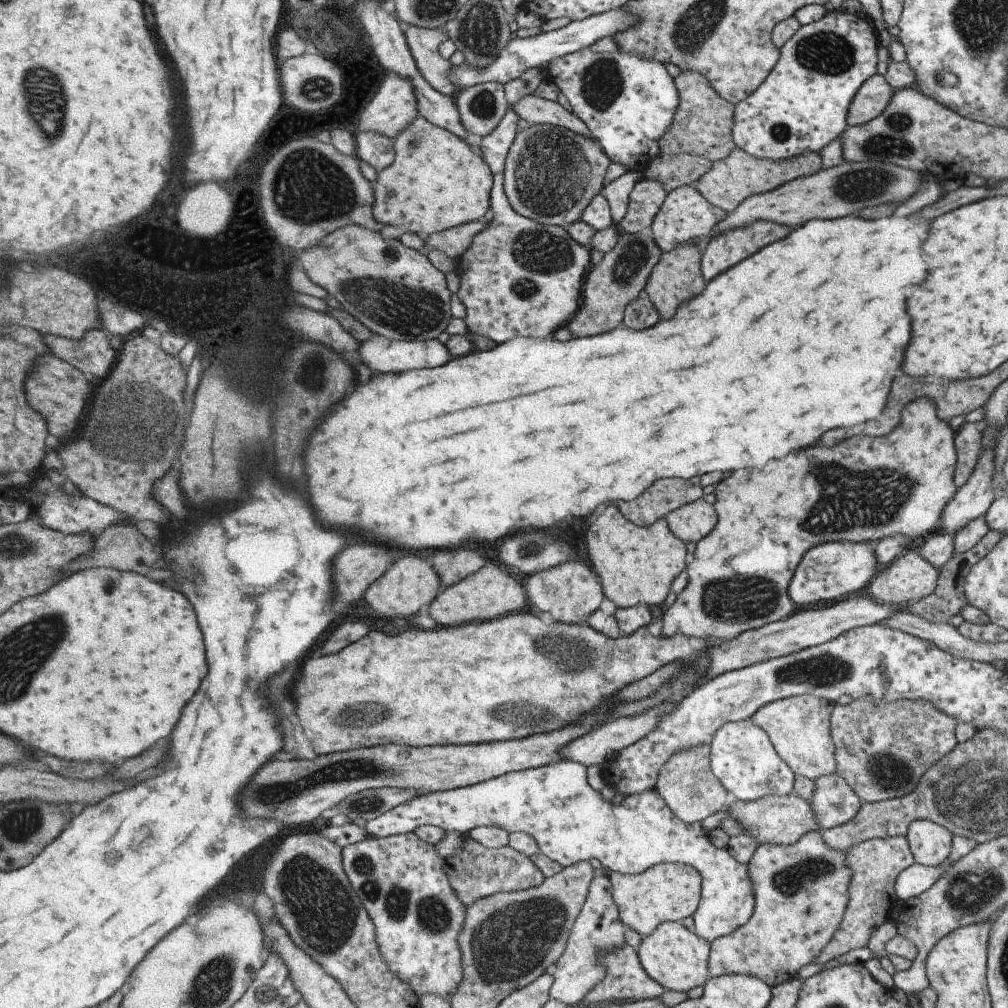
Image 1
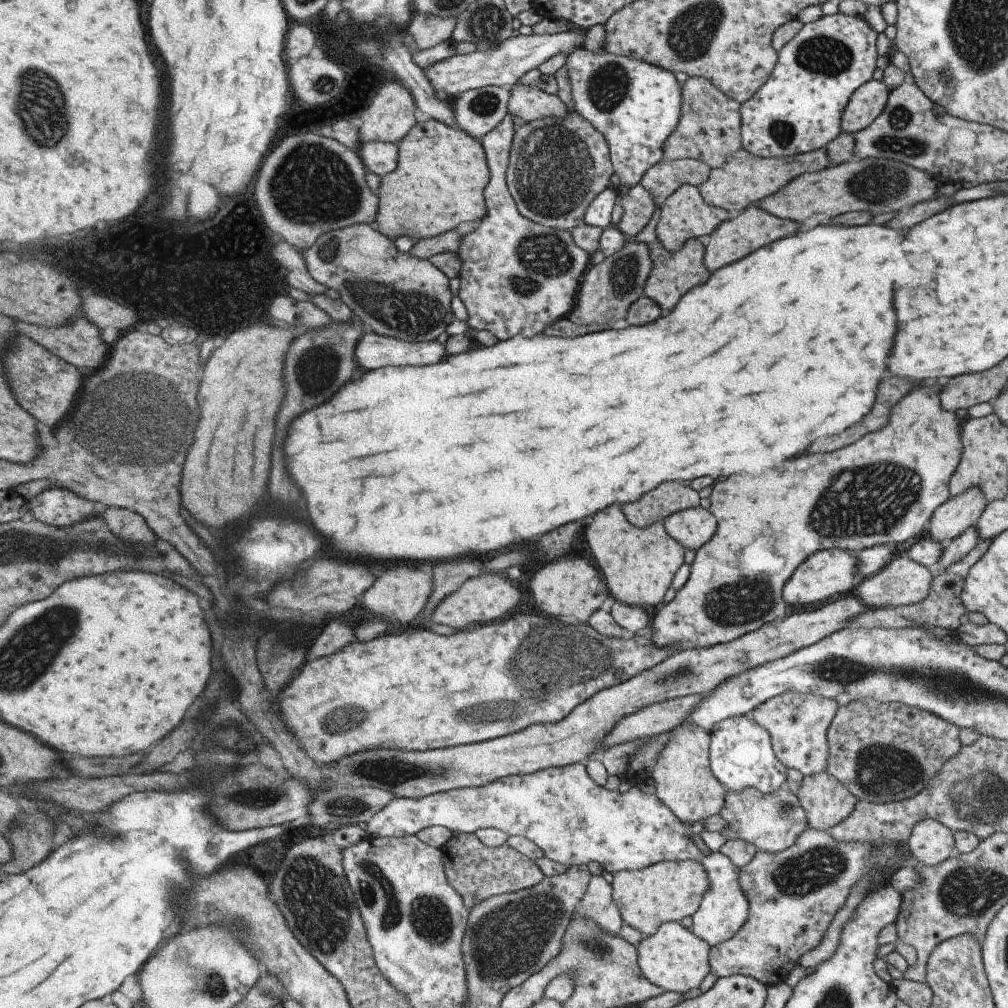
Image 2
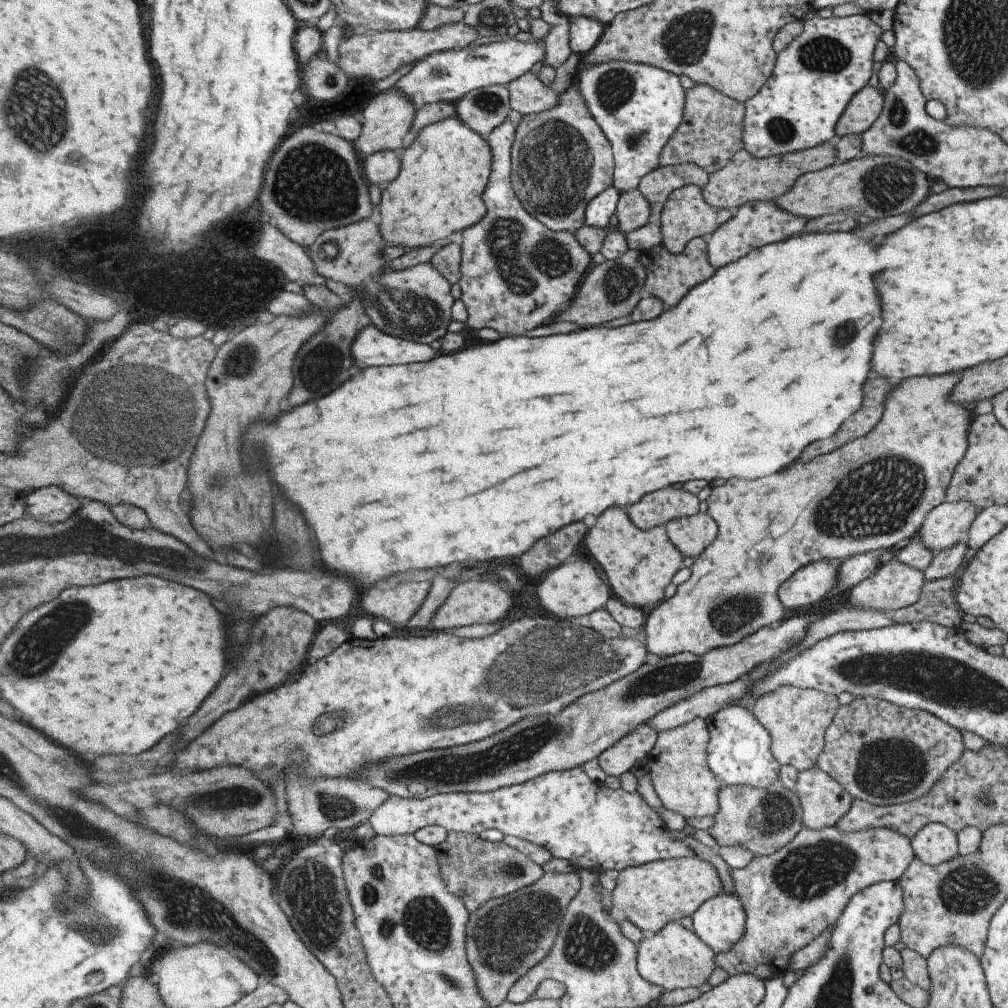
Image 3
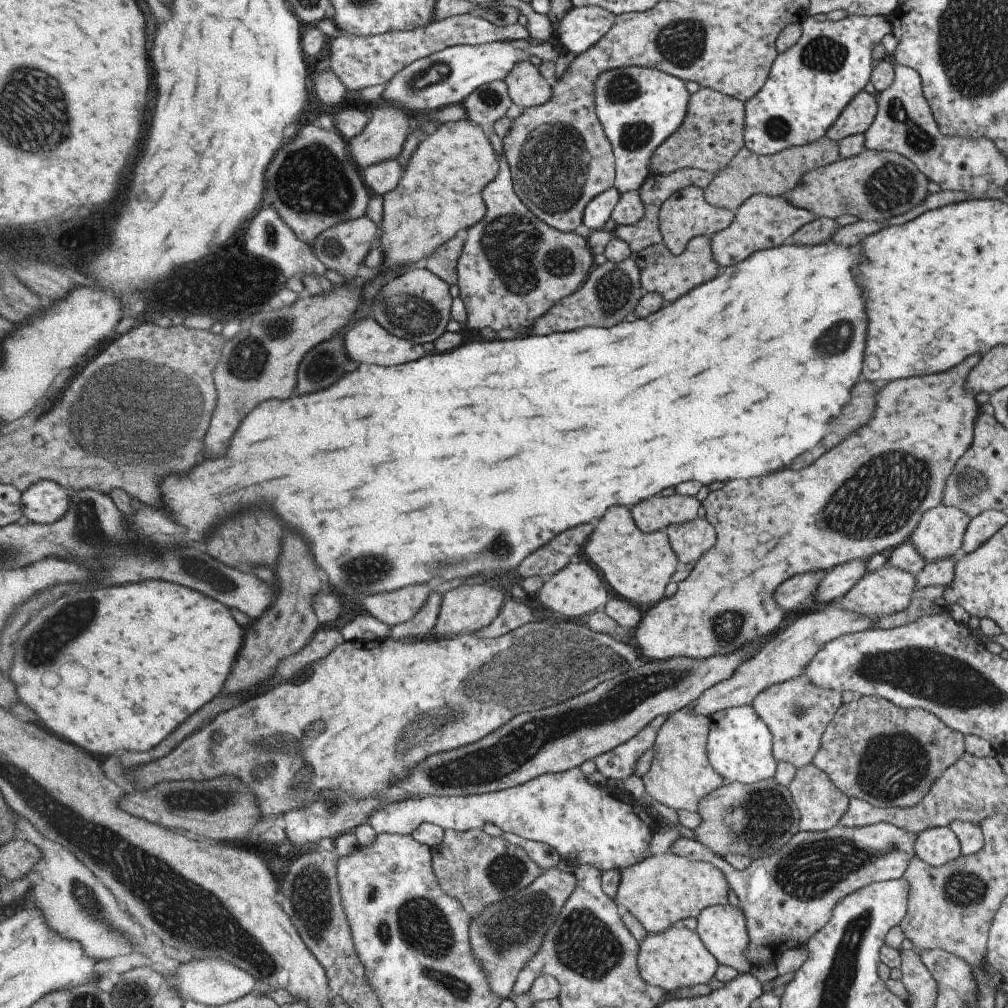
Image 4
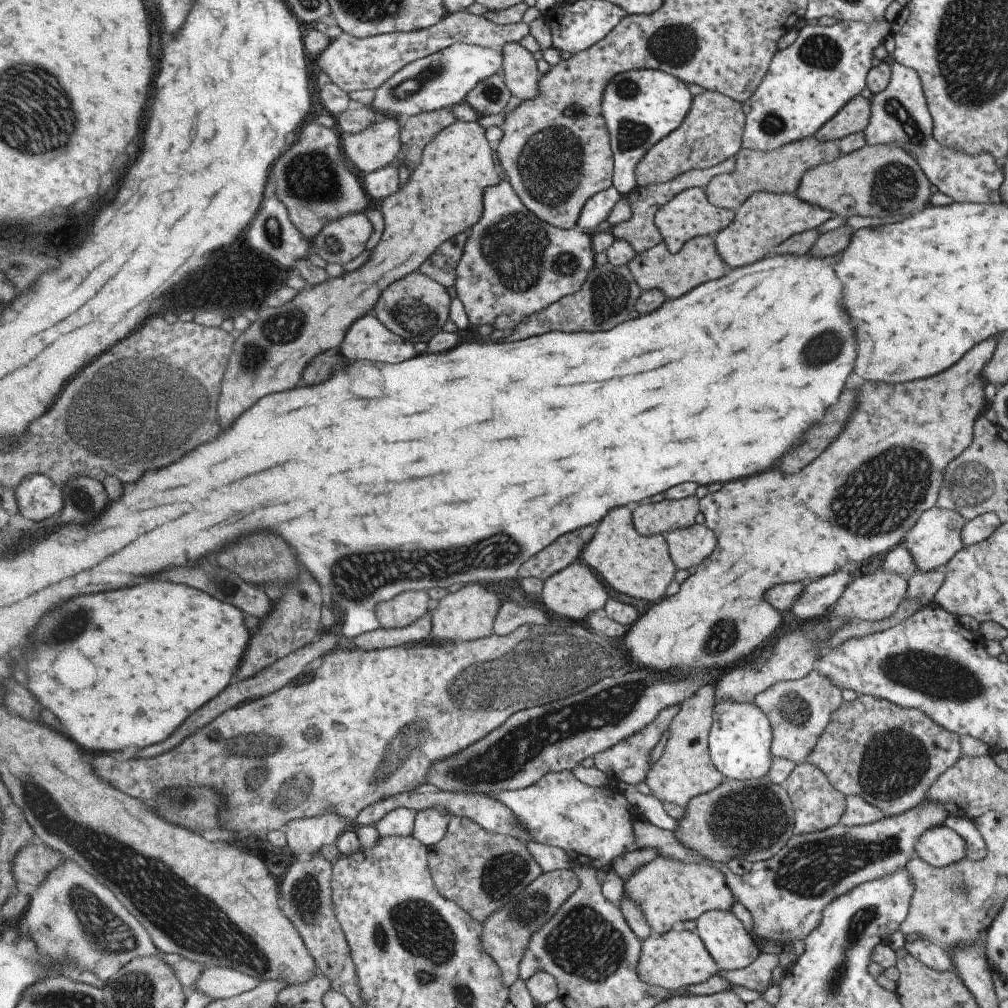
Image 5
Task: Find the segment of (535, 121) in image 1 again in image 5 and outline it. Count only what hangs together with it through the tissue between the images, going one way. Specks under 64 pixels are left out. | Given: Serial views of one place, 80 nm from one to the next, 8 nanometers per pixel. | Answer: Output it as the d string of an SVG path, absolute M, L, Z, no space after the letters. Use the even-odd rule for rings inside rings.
M519 42L504 47L503 78L513 96L522 102L539 98L542 75L537 70L535 56Z

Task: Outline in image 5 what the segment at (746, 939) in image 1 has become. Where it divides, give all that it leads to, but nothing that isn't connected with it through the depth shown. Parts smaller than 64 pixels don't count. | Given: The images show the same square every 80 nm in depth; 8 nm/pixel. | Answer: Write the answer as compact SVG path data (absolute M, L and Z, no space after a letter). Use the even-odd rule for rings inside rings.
M924 799L901 815L888 815L871 824L847 827L838 823L820 832L793 835L777 854L753 863L749 872L742 876L733 874L726 864L711 862L699 856L699 852L683 848L675 840L673 832L657 828L640 816L635 815L633 819L633 834L637 849L655 848L657 855L667 860L704 863L717 868L735 901L749 912L753 928L751 934L759 940L773 940L773 944L779 944L782 949L790 942L804 940L819 924L821 910L835 898L859 884L905 868L915 855L915 842L919 836L933 826L943 825L946 816L941 804Z

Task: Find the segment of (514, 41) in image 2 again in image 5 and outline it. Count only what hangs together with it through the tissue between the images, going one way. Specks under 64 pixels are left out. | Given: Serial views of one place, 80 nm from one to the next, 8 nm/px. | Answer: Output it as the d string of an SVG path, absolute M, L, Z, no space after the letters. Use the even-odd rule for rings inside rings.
M466 43L453 44L450 48L432 56L414 61L380 87L371 106L383 116L397 119L409 118L466 102L471 90L483 80L503 74L505 52L503 47L471 46Z

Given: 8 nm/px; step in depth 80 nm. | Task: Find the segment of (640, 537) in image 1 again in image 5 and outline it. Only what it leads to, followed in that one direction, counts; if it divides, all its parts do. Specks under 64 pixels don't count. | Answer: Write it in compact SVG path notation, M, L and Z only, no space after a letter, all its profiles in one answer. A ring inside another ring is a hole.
M625 506L613 508L613 512L605 516L605 520L599 524L597 536L584 549L580 560L590 568L595 568L605 578L605 584L615 592L645 602L659 602L675 572L663 534L640 536L633 530L633 524L629 522L629 510Z

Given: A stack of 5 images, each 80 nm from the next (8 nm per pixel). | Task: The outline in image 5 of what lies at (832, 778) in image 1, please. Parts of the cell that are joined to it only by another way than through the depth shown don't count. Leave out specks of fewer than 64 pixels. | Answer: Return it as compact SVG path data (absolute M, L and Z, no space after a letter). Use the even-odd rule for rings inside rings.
M806 761L796 764L783 783L783 788L793 806L793 835L820 832L839 823L845 808L845 797L833 789L824 774L816 767Z

